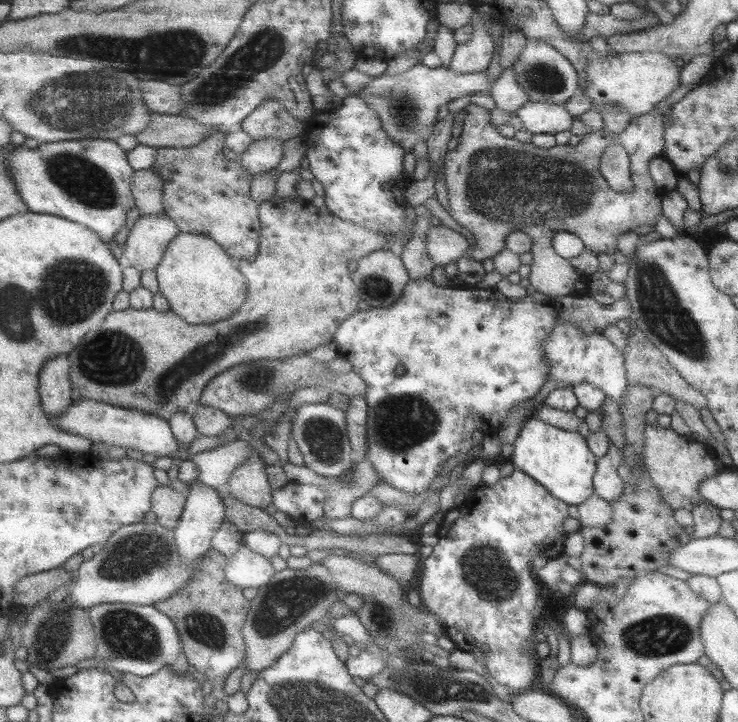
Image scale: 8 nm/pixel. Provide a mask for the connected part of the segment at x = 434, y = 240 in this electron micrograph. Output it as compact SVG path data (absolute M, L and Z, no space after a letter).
M443 225L432 226L425 236L425 250L429 258L438 266L456 263L467 254L469 242L467 238L455 230Z

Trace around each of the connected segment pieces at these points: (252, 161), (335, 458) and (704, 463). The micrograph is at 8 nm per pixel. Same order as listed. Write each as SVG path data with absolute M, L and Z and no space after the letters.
M265 138L256 140L250 147L250 151L239 156L242 166L245 166L251 174L259 175L277 169L285 154L285 142L277 138Z
M327 402L301 405L292 423L292 436L304 454L306 465L317 474L337 478L353 468L355 452L349 440L346 411Z
M657 423L644 427L644 466L647 469L654 489L660 492L660 497L673 510L685 508L691 510L700 502L708 503L698 493L700 482L712 477L719 469L705 445L690 437L683 437L671 427L660 427Z

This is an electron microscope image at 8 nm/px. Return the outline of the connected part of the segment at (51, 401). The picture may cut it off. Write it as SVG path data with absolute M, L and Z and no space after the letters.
M67 354L54 356L43 365L40 394L44 411L49 418L58 417L70 408L74 389L70 372L71 360Z

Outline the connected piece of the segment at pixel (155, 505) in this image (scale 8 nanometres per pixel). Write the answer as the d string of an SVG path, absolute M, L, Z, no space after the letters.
M169 484L159 485L152 494L152 512L157 522L165 528L175 530L182 520L182 514L187 502L185 494L171 488Z

